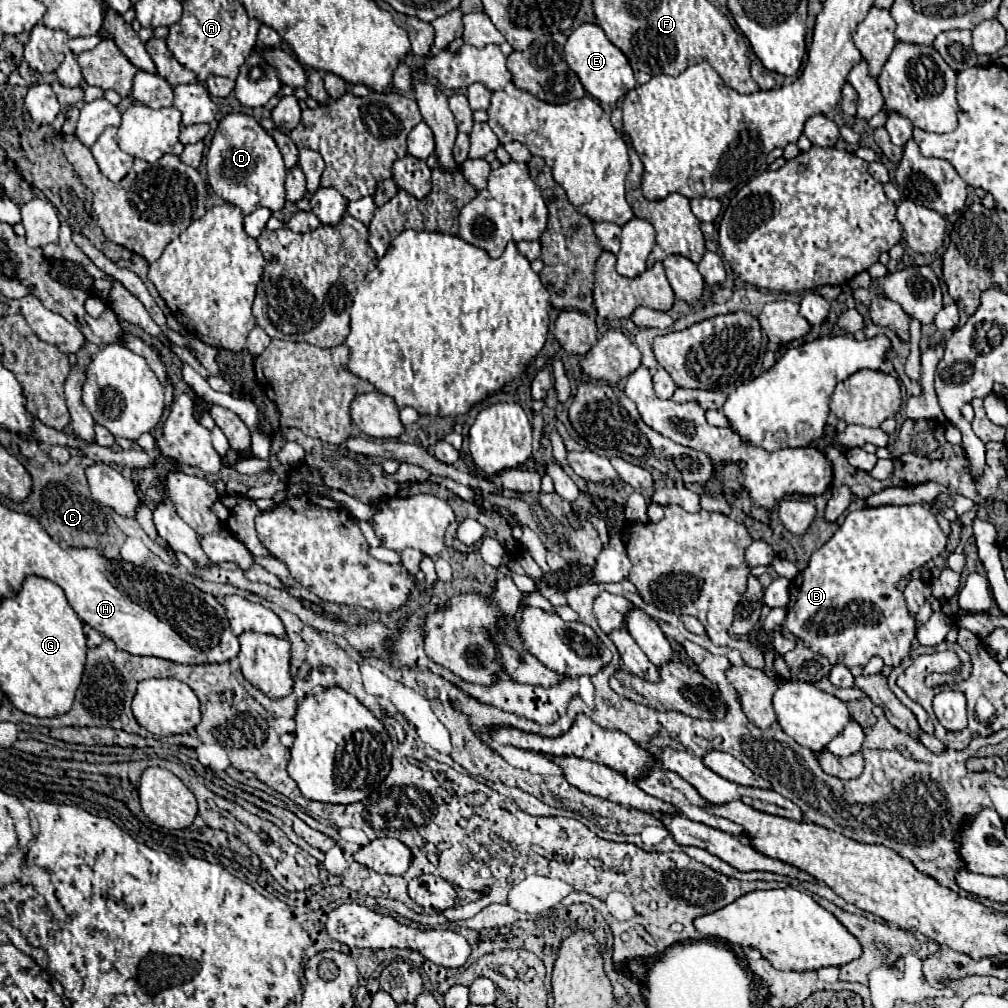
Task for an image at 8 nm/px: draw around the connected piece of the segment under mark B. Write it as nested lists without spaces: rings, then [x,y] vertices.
[[[920,504],[876,506],[850,512],[834,536],[812,554],[808,568],[792,580],[784,632],[792,632],[804,640],[808,648],[826,656],[830,664],[848,664],[850,668],[866,666],[872,656],[882,656],[884,664],[898,666],[916,638],[916,616],[908,610],[902,592],[896,590],[896,582],[936,558],[944,546],[946,534],[936,524],[934,514]]]

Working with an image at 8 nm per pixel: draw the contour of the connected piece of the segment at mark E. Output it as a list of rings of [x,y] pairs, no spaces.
[[[582,24],[568,36],[566,62],[580,78],[584,90],[592,98],[596,98],[600,104],[614,106],[614,104],[618,104],[620,98],[626,96],[628,90],[632,90],[636,86],[636,80],[634,80],[634,74],[632,74],[632,68],[630,68],[626,56],[606,38],[604,30],[596,24]]]

